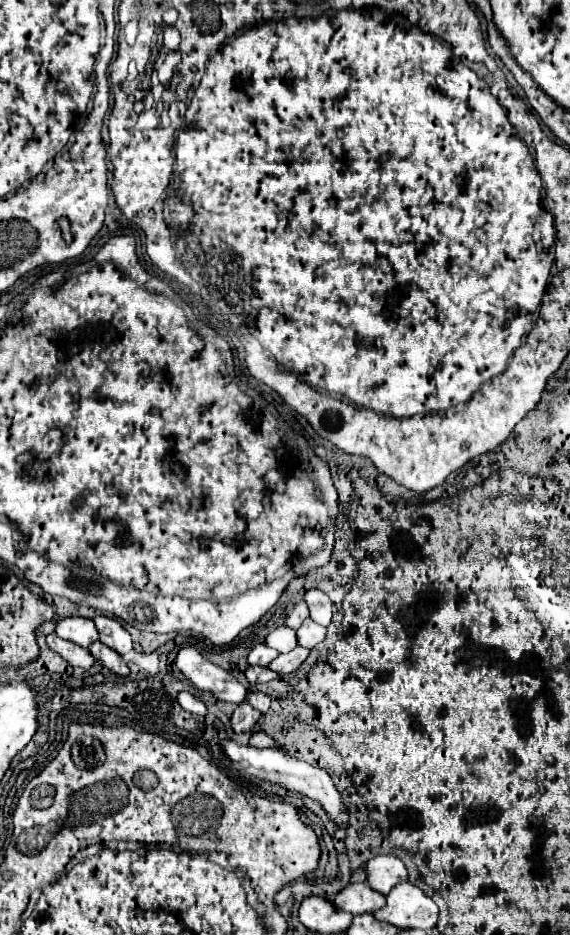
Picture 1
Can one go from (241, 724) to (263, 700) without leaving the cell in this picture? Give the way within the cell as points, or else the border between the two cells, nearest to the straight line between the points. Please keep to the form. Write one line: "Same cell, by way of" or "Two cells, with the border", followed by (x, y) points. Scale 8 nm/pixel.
Two cells, with the border (246, 701), (250, 705), (252, 705), (252, 707), (255, 710), (258, 710), (261, 713), (262, 717)

